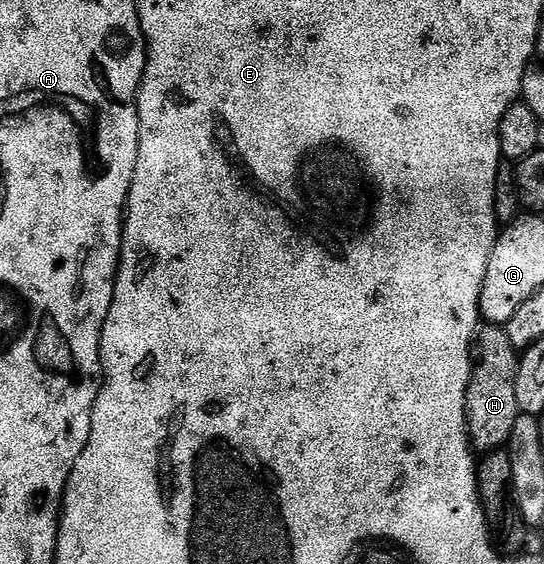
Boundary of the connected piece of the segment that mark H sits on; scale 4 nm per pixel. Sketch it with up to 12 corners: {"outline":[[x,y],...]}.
{"outline":[[506,327],[476,331],[467,439],[502,449],[521,414]]}

